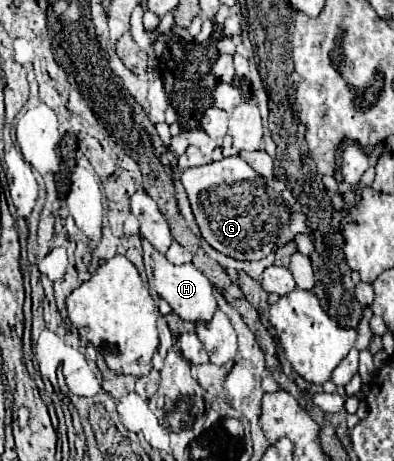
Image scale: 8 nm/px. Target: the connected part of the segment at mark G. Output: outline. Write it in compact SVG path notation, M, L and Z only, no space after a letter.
M226 157L202 167L192 167L182 171L180 181L186 187L188 199L202 237L220 253L238 261L260 261L274 253L276 249L294 241L296 235L314 237L314 229L308 225L308 217L302 213L302 203L298 203L288 189L288 185L276 177L262 177L256 173L242 157Z

